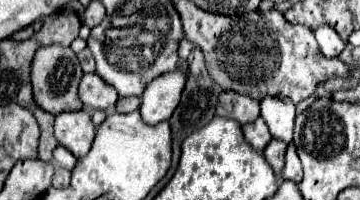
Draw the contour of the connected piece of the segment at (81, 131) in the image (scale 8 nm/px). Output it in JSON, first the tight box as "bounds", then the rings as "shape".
{"bounds":[55,109,97,159],"shape":[[[79,109],[79,111],[73,111],[73,113],[65,111],[65,113],[59,113],[59,115],[55,117],[55,137],[57,137],[57,141],[59,141],[61,145],[65,145],[77,159],[89,153],[91,143],[93,143],[93,139],[95,139],[95,131],[97,131],[97,129],[95,129],[95,125],[93,125],[93,121],[91,121],[91,113],[89,113],[87,109]]]}

